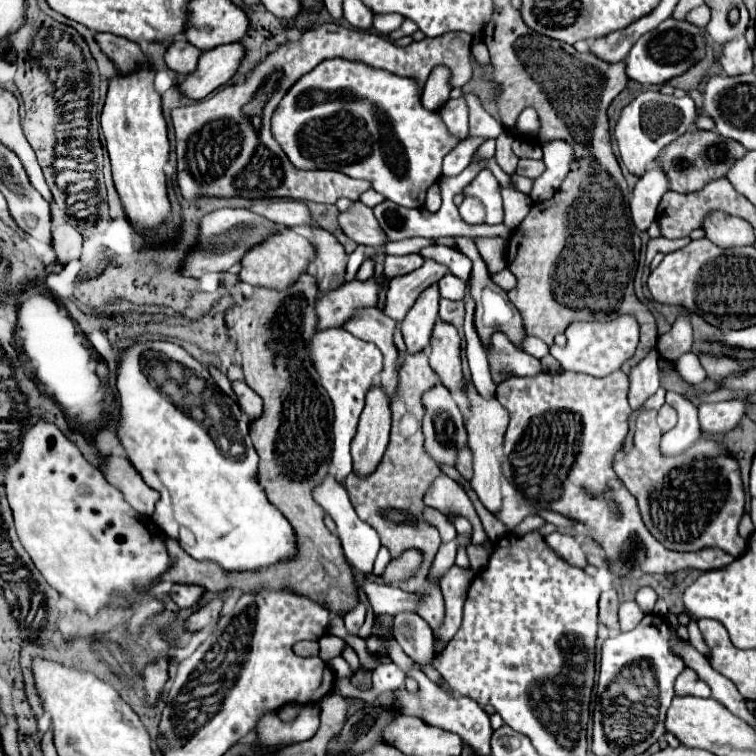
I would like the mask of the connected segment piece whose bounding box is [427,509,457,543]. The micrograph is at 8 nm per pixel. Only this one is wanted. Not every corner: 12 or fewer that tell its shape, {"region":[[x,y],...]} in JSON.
{"region":[[427,509],[429,523],[439,529],[443,543],[455,539],[453,527],[439,511]]}

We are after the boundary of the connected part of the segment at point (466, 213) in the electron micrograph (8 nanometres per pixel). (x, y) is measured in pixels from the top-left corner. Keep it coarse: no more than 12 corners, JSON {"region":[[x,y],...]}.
{"region":[[467,195],[459,213],[469,223],[485,221],[485,207]]}

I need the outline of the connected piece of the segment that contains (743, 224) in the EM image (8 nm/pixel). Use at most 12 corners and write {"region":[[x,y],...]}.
{"region":[[713,211],[705,237],[719,247],[755,243],[755,229],[741,217]]}

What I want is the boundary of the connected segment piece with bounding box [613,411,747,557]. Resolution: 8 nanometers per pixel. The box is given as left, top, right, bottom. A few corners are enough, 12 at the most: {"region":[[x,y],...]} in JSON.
{"region":[[655,411],[613,471],[671,551],[747,549],[735,459],[659,453]]}

